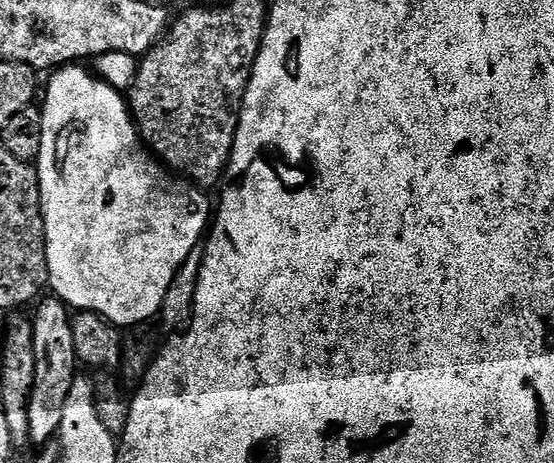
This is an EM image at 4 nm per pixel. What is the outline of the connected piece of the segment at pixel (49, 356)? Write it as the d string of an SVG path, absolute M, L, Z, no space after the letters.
M46 295L37 302L38 310L32 313L34 323L34 350L36 351L36 383L28 405L28 431L30 445L49 445L58 436L60 419L64 419L64 402L75 377L80 373L76 355L76 339L72 339L71 310L60 298Z

